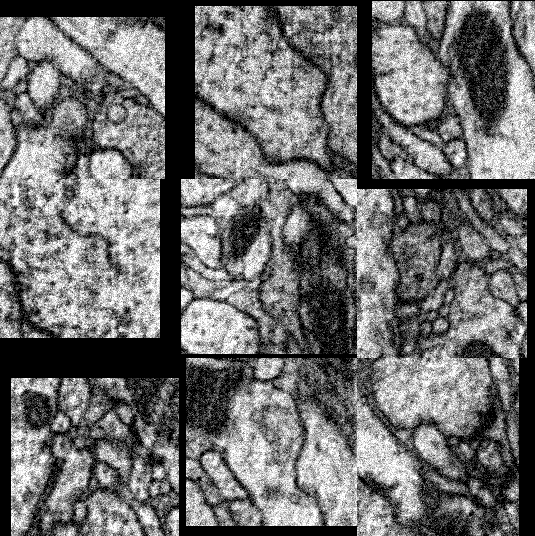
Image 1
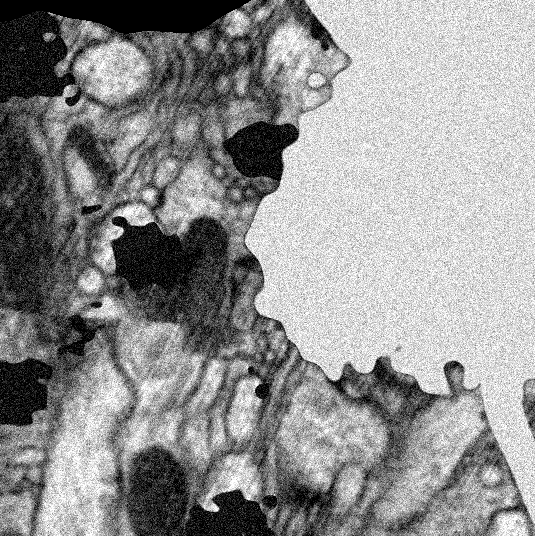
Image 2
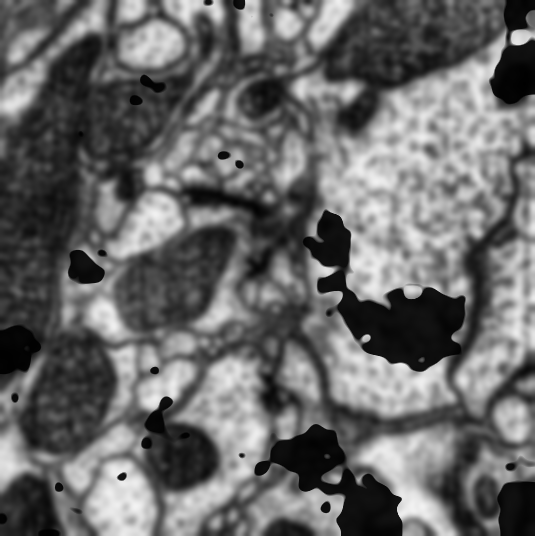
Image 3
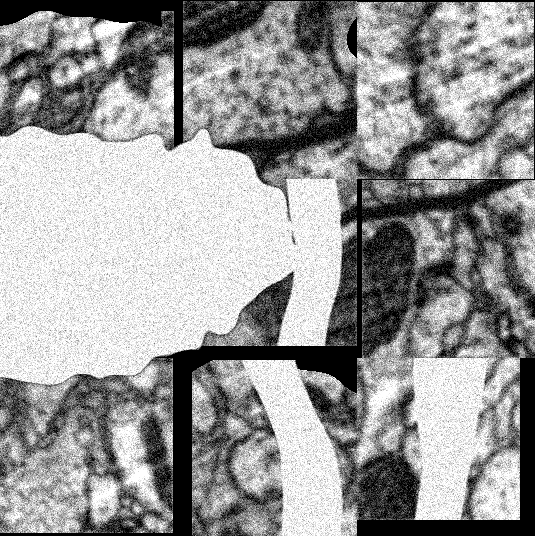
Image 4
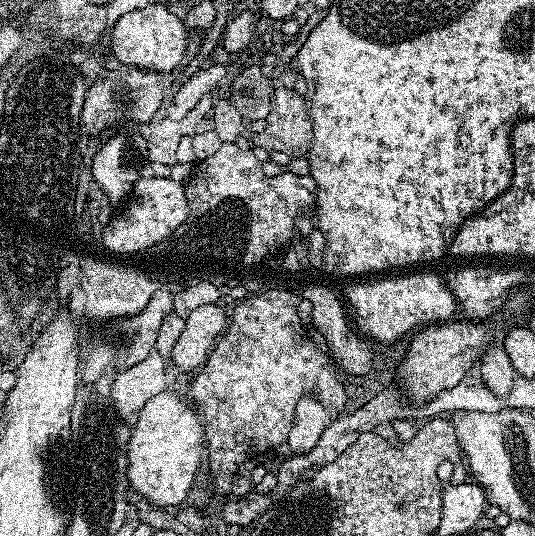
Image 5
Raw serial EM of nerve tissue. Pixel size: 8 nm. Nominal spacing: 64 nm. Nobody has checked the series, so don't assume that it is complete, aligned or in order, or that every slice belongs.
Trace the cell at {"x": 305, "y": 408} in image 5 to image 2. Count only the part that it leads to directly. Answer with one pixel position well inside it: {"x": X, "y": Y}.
{"x": 349, "y": 483}

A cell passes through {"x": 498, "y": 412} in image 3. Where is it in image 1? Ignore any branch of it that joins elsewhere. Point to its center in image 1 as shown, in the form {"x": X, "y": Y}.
{"x": 37, "y": 40}

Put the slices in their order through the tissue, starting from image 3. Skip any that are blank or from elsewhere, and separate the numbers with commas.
3, 5, 4, 2, 1

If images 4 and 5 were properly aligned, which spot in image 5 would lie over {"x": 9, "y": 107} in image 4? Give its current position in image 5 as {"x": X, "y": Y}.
{"x": 225, "y": 30}

